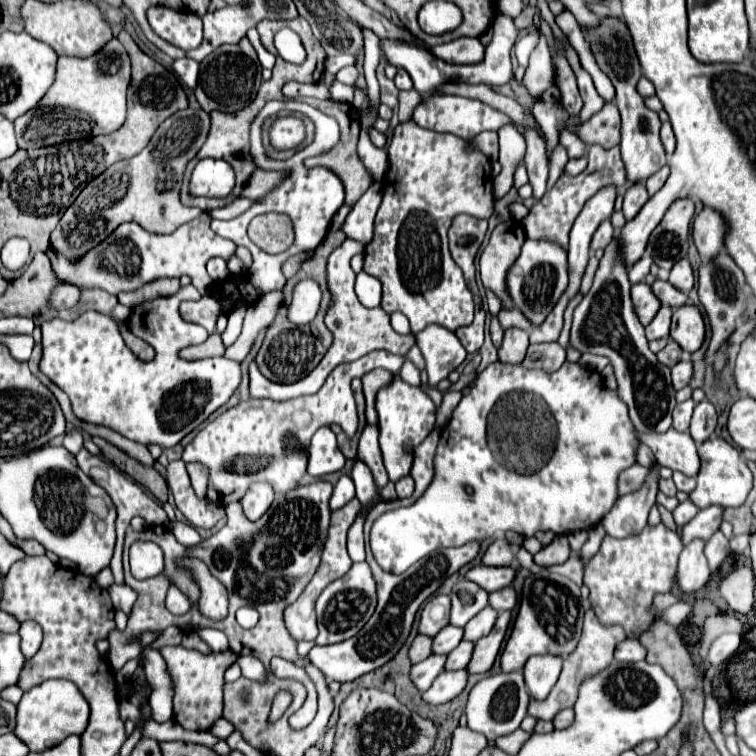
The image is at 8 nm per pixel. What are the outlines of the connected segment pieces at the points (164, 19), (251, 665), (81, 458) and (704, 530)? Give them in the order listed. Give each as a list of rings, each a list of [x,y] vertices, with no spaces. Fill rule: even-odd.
[[[155,5],[147,11],[147,19],[151,29],[165,39],[167,43],[191,51],[197,49],[203,41],[203,25],[201,19],[191,11],[175,11],[163,5]]]
[[[241,655],[237,657],[237,663],[241,667],[241,673],[243,677],[247,679],[253,679],[253,681],[265,681],[267,679],[267,669],[261,661],[257,661],[257,657],[249,657],[249,655]]]
[[[81,449],[81,451],[75,455],[75,459],[77,459],[77,465],[81,467],[81,471],[87,473],[97,485],[101,485],[101,487],[109,493],[109,497],[111,497],[111,501],[113,501],[113,505],[115,505],[115,509],[117,509],[117,543],[115,543],[115,555],[113,555],[113,559],[111,559],[111,571],[113,571],[113,575],[115,575],[115,583],[121,585],[121,583],[125,583],[125,581],[123,581],[121,553],[123,553],[123,539],[125,539],[125,529],[129,527],[129,521],[131,521],[133,517],[140,515],[145,519],[148,526],[163,526],[169,523],[167,513],[163,511],[163,507],[161,507],[159,503],[155,503],[155,499],[153,499],[151,495],[145,493],[145,489],[143,489],[141,485],[137,485],[131,477],[127,477],[127,475],[121,473],[119,469],[115,469],[115,465],[111,465],[111,463],[105,461],[103,457],[91,455],[87,449]]]
[[[713,505],[713,507],[707,507],[707,509],[701,509],[693,521],[689,521],[685,527],[683,527],[683,543],[687,545],[691,539],[695,537],[701,537],[701,539],[709,539],[721,525],[723,521],[723,507],[719,505]]]

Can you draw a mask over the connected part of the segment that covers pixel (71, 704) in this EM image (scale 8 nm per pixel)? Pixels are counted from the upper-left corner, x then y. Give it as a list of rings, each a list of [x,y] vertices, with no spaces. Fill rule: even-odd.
[[[47,679],[23,693],[17,705],[17,725],[13,733],[31,749],[45,751],[59,745],[69,735],[81,735],[89,719],[89,705],[77,685],[65,679]]]

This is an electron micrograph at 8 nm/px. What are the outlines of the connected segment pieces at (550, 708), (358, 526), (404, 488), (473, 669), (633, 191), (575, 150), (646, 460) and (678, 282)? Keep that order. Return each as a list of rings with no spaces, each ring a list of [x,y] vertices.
[[[587,607],[585,621],[583,621],[583,635],[579,639],[577,649],[571,653],[571,657],[565,657],[563,671],[559,675],[557,685],[551,689],[551,693],[543,701],[537,701],[537,699],[531,699],[529,701],[529,715],[531,717],[537,717],[537,719],[551,721],[561,709],[571,707],[575,703],[575,699],[577,699],[577,691],[579,691],[581,681],[585,677],[589,677],[589,675],[595,675],[595,673],[603,671],[613,661],[613,651],[615,651],[617,643],[621,643],[623,639],[625,639],[625,631],[619,625],[601,625],[597,621],[595,611],[591,607]]]
[[[363,515],[353,523],[349,529],[349,539],[347,539],[347,549],[349,557],[353,561],[365,561],[365,547],[363,547]]]
[[[403,477],[403,479],[399,479],[395,483],[395,487],[397,487],[397,495],[403,499],[403,497],[411,497],[415,485],[413,485],[413,479],[411,477]]]
[[[511,611],[499,613],[497,621],[495,621],[495,625],[491,629],[491,633],[485,635],[485,637],[481,637],[475,643],[473,657],[471,657],[469,665],[467,665],[467,673],[487,673],[493,667],[493,661],[495,661],[499,649],[501,649],[505,633],[507,633],[509,619],[511,619]]]
[[[643,183],[631,185],[627,189],[627,193],[625,193],[625,199],[623,199],[623,215],[625,215],[625,219],[627,221],[633,219],[641,211],[641,207],[647,203],[647,199],[649,199],[649,195],[647,195],[647,189],[645,189]]]
[[[567,125],[561,127],[559,143],[567,149],[567,153],[569,153],[571,159],[575,159],[575,157],[583,157],[583,155],[585,155],[585,143],[583,143],[573,131],[569,131]]]
[[[641,443],[641,445],[637,447],[635,459],[637,459],[637,463],[639,463],[639,465],[645,465],[645,467],[649,467],[649,465],[653,465],[653,463],[655,463],[655,457],[653,457],[651,449],[649,449],[645,443]]]
[[[681,259],[681,261],[677,261],[677,265],[673,265],[673,269],[669,273],[669,283],[685,293],[689,293],[693,289],[695,279],[693,279],[693,269],[687,259]]]

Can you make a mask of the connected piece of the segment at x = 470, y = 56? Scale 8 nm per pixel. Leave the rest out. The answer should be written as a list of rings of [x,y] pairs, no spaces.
[[[461,37],[451,43],[431,47],[429,51],[433,51],[439,59],[443,59],[447,63],[459,63],[459,65],[479,63],[485,55],[485,47],[481,45],[481,41],[471,39],[471,37]]]

